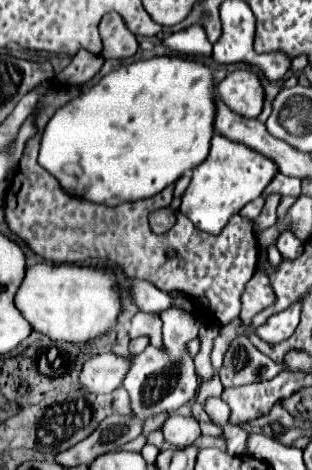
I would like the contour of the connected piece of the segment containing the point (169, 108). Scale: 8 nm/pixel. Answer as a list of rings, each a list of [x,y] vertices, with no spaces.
[[[181,56],[137,60],[105,74],[95,86],[83,90],[83,94],[53,114],[43,132],[39,164],[53,174],[69,194],[91,202],[117,206],[149,198],[207,158],[209,142],[215,134],[215,110],[213,72],[209,66]]]

